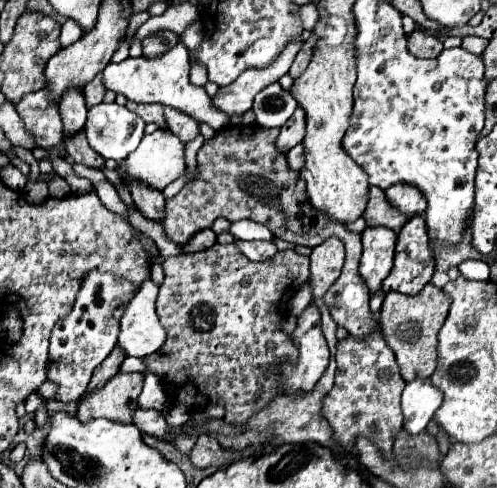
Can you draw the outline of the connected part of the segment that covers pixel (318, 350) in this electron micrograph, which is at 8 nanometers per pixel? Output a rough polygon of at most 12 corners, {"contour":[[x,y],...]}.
{"contour":[[315,304],[291,334],[295,364],[283,362],[283,392],[309,392],[329,364]]}

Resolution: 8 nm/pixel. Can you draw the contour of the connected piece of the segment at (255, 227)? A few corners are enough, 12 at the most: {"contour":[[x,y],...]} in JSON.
{"contour":[[251,220],[233,222],[237,240],[273,240],[265,226]]}

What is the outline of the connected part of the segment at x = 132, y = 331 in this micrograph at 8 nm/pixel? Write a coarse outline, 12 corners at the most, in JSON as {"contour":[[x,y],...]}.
{"contour":[[145,280],[119,322],[125,356],[147,356],[167,334],[155,314],[159,286]]}

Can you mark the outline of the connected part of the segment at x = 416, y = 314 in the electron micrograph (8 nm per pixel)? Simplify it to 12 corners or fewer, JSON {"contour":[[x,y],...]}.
{"contour":[[387,292],[379,326],[405,382],[437,366],[451,298]]}

